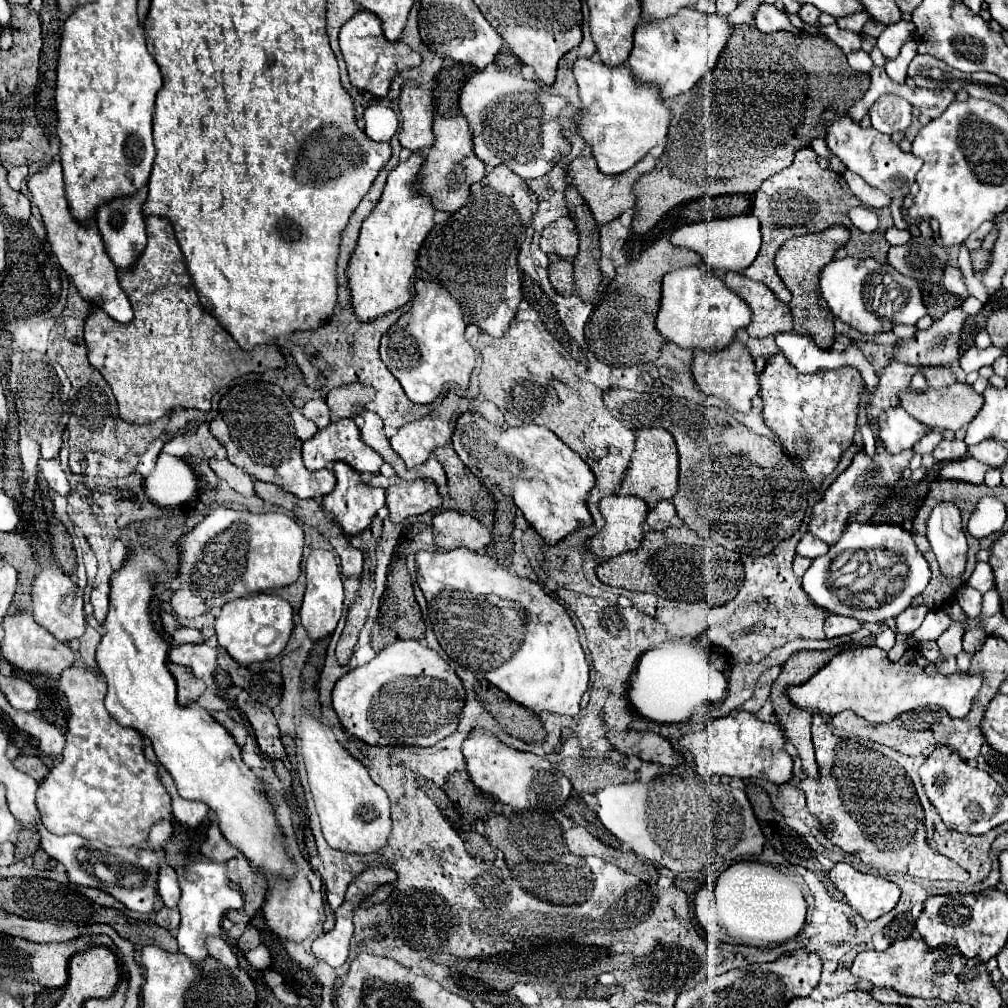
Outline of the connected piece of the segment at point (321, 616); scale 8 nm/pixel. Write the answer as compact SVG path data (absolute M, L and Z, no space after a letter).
M313 550L307 558L305 574L307 574L307 588L305 588L303 604L299 608L299 618L309 638L321 640L333 634L343 610L343 584L341 584L341 572L339 572L335 554L329 550Z

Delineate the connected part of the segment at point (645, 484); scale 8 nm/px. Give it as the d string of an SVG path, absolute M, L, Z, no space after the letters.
M645 428L639 430L635 452L631 456L629 470L619 488L621 496L637 496L647 502L649 508L657 506L661 500L671 500L677 492L677 474L679 474L679 458L673 436L663 428Z

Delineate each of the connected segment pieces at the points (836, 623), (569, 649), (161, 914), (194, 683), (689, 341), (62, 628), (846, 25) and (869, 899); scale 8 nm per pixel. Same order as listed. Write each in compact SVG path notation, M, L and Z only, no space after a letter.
M831 614L831 616L827 616L823 630L825 630L827 638L837 638L837 636L847 636L847 634L857 632L859 626L861 626L861 624L859 624L855 618Z
M457 548L451 552L417 552L415 560L417 582L427 598L429 612L433 612L437 620L465 620L465 616L473 616L473 612L501 612L501 608L521 608L521 616L525 616L525 636L521 638L521 648L513 654L513 660L505 660L501 668L493 668L493 662L489 662L489 668L483 668L485 672L479 672L479 678L485 678L489 684L505 692L515 704L531 710L535 716L543 712L559 716L579 714L579 702L589 682L589 664L579 644L577 630L557 600L547 596L537 582L519 578L507 568L499 566L495 558L477 556L467 548Z
M161 908L157 912L157 924L167 930L179 928L179 910L177 908Z
M169 662L167 668L169 668L169 672L173 674L173 678L177 682L177 700L179 700L181 706L185 706L189 702L195 702L205 692L205 682L195 678L191 668L177 666L173 662Z
M691 266L663 276L661 306L655 318L655 328L667 342L691 350L723 350L733 340L735 332L745 328L749 322L751 308L735 292L725 288L723 280L709 272L709 268Z
M57 566L43 568L33 580L33 618L39 626L49 630L59 642L65 644L75 638L81 638L85 632L83 592Z
M855 12L853 16L845 16L845 18L838 18L837 25L841 30L851 30L851 32L861 32L863 24L869 20L869 12Z
M845 862L835 864L829 874L837 890L845 894L849 906L857 910L867 922L877 920L879 916L893 910L901 894L897 884L881 876L857 872Z

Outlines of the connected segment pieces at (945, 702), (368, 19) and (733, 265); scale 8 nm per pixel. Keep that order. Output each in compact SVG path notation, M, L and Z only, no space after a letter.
M857 646L847 648L833 656L833 660L821 668L811 680L801 686L789 688L789 700L793 706L809 710L813 714L835 716L843 710L851 710L859 718L873 724L891 722L901 712L919 710L927 706L941 706L953 718L963 718L969 714L971 702L981 688L983 676L975 674L953 674L943 676L937 672L933 662L929 662L919 650L909 650L905 656L891 664L877 646Z
M359 10L359 14L353 16L353 20L343 24L343 28L339 32L339 46L341 46L343 58L347 62L347 72L349 72L351 84L361 92L373 94L375 98L387 96L389 84L399 72L417 68L421 64L421 56L417 52L413 52L405 42L387 40L383 36L381 22L377 20L375 14L371 14L367 10Z
M739 214L731 218L687 224L687 226L681 226L669 240L673 246L687 248L701 254L709 268L731 270L731 272L745 270L757 258L757 252L761 248L761 232L759 232L757 218L753 214Z

